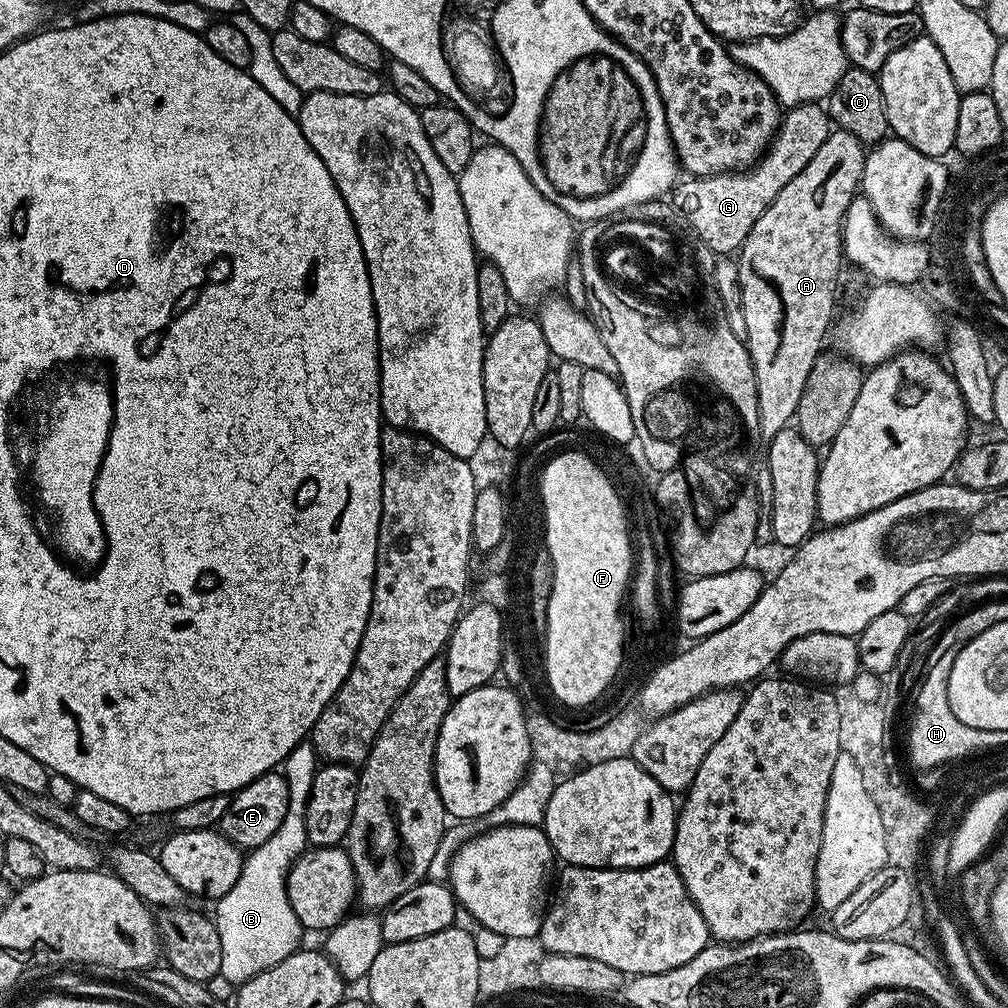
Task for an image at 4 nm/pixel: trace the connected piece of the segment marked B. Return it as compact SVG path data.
M311 743L299 744L284 759L282 774L290 790L290 802L282 826L244 856L238 882L215 901L214 919L218 938L222 938L220 975L237 986L284 961L301 947L301 926L288 897L288 872L292 863L309 847L306 830L307 802L318 769L318 757Z

